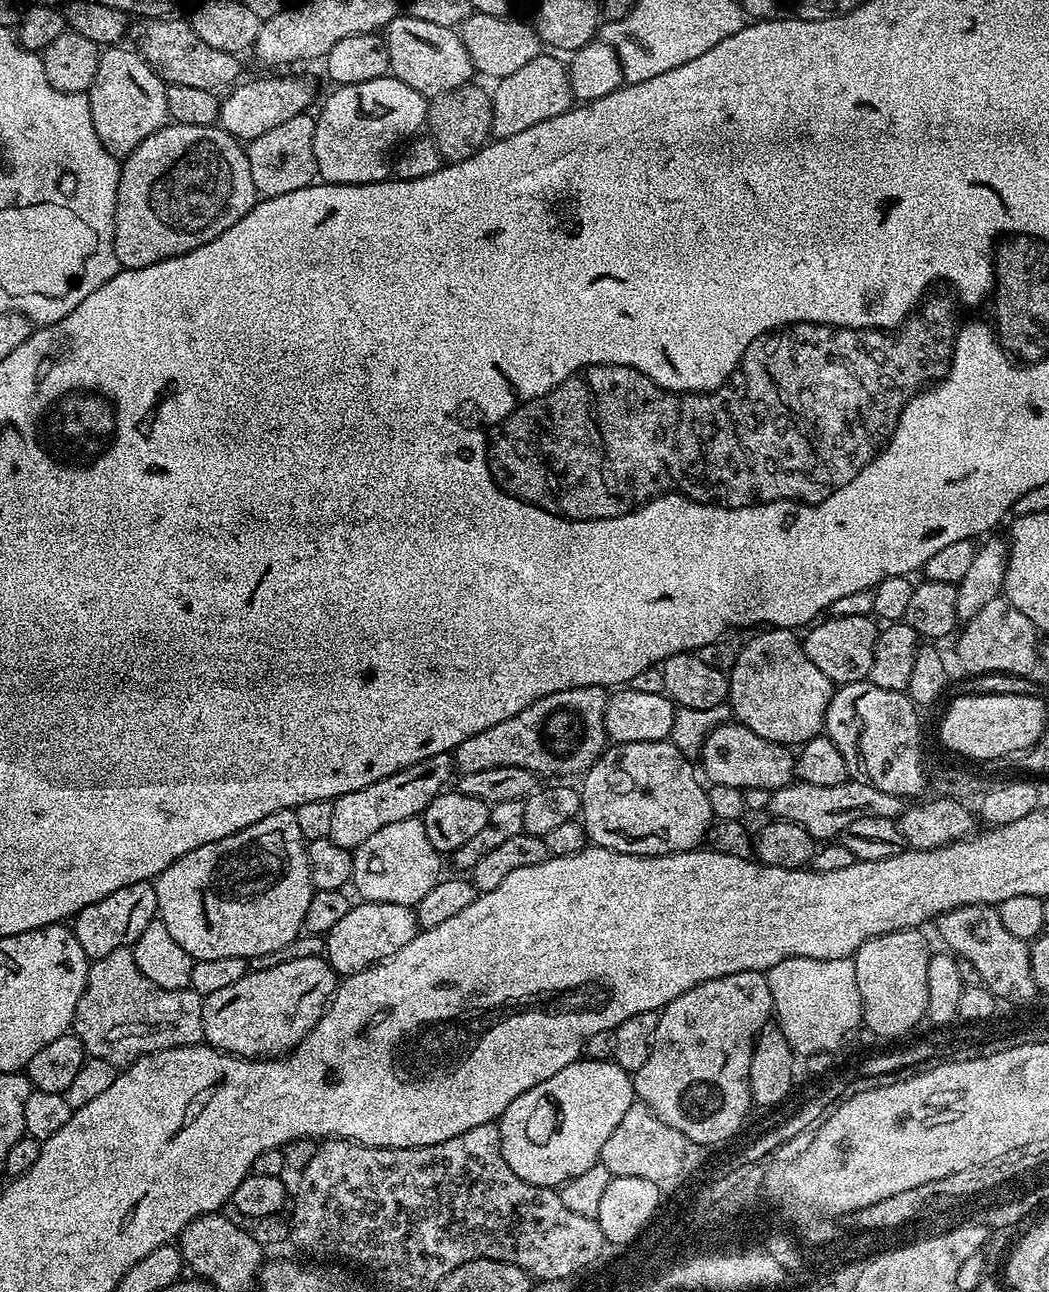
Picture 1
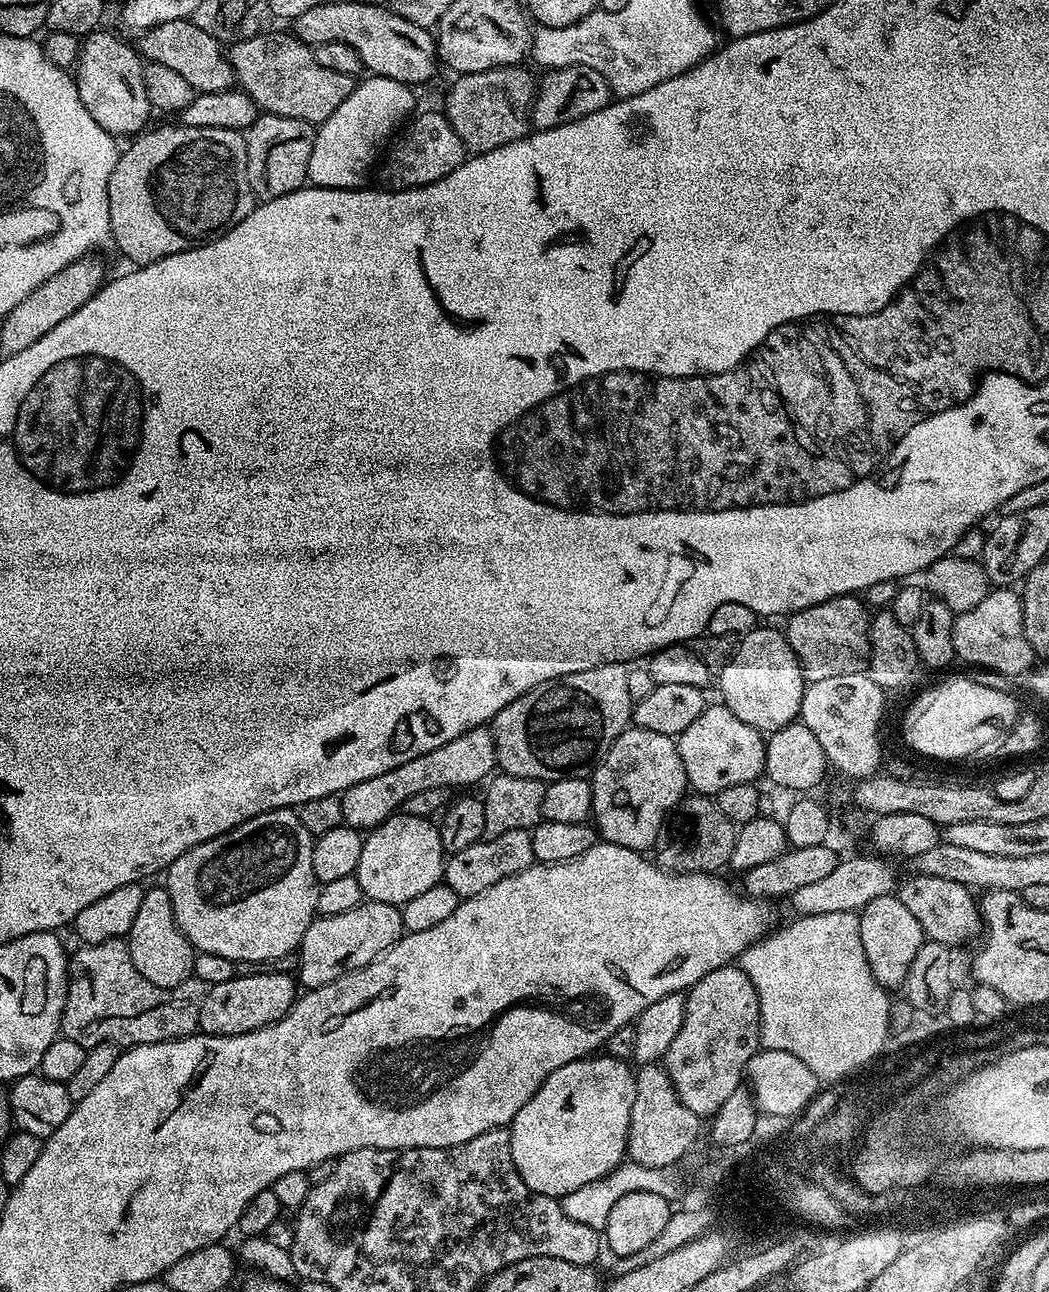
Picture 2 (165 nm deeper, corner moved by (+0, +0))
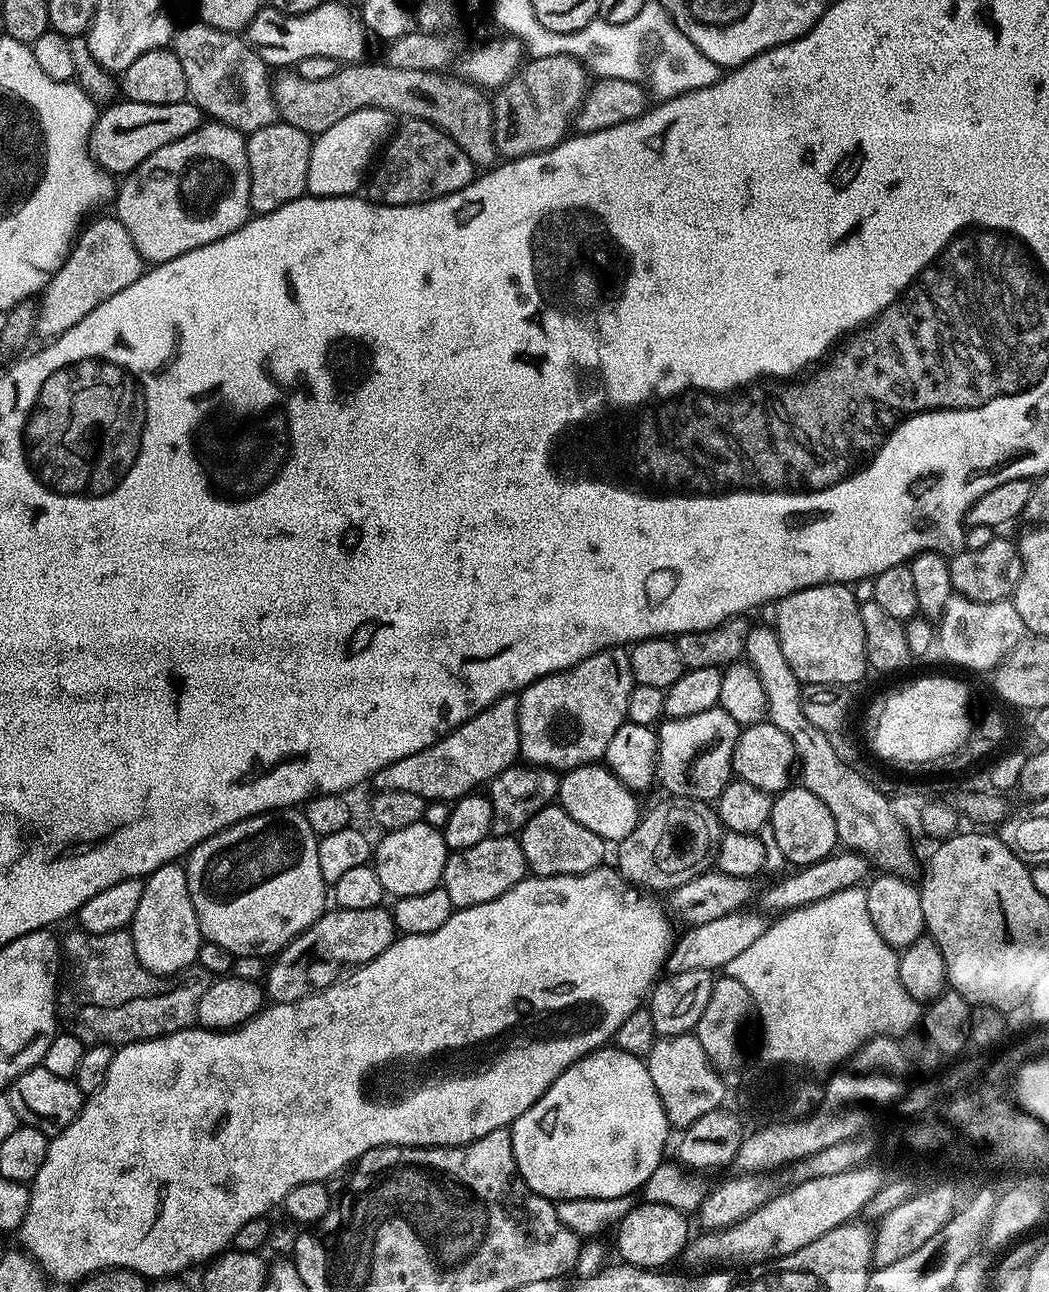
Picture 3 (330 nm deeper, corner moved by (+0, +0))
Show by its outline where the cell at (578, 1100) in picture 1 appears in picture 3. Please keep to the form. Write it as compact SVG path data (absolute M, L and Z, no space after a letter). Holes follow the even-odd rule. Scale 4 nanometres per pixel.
M605 1046L597 1048L589 1056L584 1056L578 1062L570 1065L552 1083L550 1090L546 1090L546 1094L542 1094L542 1098L538 1098L538 1102L534 1102L534 1106L530 1106L530 1110L526 1110L526 1114L519 1116L510 1125L510 1131L512 1134L512 1149L514 1150L516 1165L520 1171L520 1177L524 1179L526 1186L530 1186L530 1190L534 1190L534 1194L545 1196L547 1200L555 1202L569 1200L570 1198L618 1198L619 1196L639 1193L650 1178L650 1174L654 1174L654 1170L665 1159L664 1143L668 1140L670 1125L658 1098L658 1090L654 1090L654 1082L650 1082L650 1070L647 1063L639 1056L626 1054L621 1048Z

